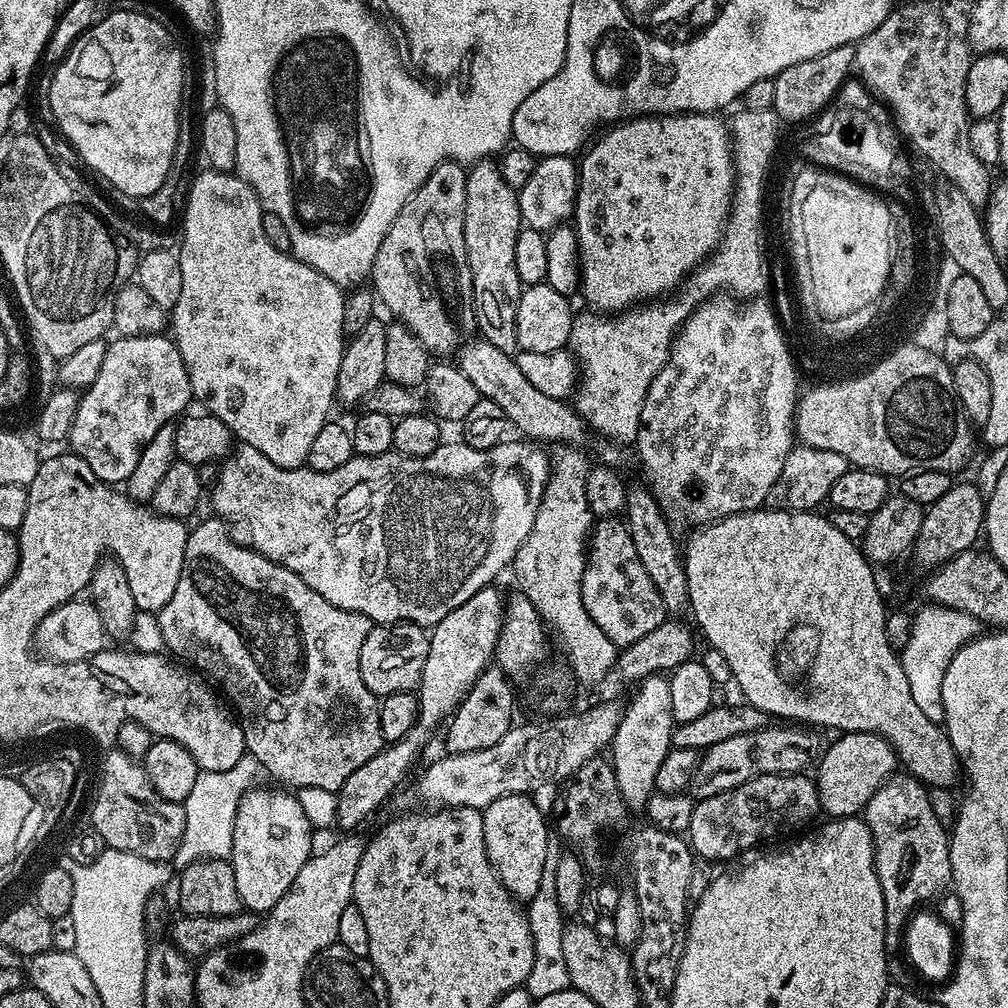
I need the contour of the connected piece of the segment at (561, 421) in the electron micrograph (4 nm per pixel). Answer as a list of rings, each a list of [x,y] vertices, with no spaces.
[[[472,338],[465,343],[458,359],[458,367],[462,374],[477,387],[483,399],[498,402],[498,406],[506,410],[506,418],[510,418],[513,429],[521,437],[532,442],[553,440],[556,446],[580,446],[583,442],[586,425],[575,407],[537,390],[531,384],[530,378],[526,378],[526,374],[518,370],[515,359],[509,353],[498,350],[498,346],[490,346],[490,342],[482,338]]]

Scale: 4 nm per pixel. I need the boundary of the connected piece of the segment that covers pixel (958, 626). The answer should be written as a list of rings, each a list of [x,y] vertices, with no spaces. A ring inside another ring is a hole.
[[[927,607],[912,616],[909,642],[899,653],[900,665],[902,670],[906,670],[906,682],[910,682],[914,703],[922,714],[926,714],[926,718],[930,718],[930,722],[943,725],[942,678],[946,676],[946,666],[950,666],[950,658],[954,658],[962,645],[972,637],[981,635],[982,625],[970,614],[953,608]]]

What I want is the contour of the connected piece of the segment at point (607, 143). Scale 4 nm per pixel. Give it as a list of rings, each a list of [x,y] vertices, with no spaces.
[[[681,112],[670,116],[637,116],[634,120],[622,120],[605,127],[583,149],[578,160],[576,205],[572,211],[572,220],[580,251],[580,287],[578,292],[579,295],[584,295],[584,300],[588,303],[585,305],[589,309],[600,314],[619,314],[643,305],[645,302],[667,297],[669,294],[675,293],[676,289],[684,283],[686,277],[695,272],[719,248],[721,240],[724,239],[728,213],[732,211],[732,193],[736,186],[736,166],[732,163],[730,128],[725,121],[723,124],[719,120],[720,118],[719,115],[710,112]]]

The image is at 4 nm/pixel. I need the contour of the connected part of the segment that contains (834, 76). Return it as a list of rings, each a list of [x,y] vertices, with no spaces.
[[[851,44],[834,46],[834,50],[826,50],[826,54],[818,54],[818,58],[806,58],[806,62],[798,62],[794,66],[786,66],[786,70],[774,77],[774,102],[772,108],[781,121],[800,124],[811,116],[816,116],[828,103],[836,100],[836,92],[849,79],[856,62],[856,49]]]

